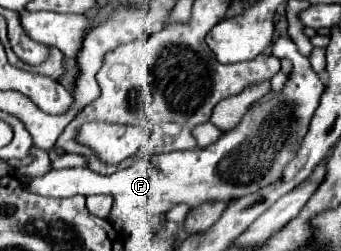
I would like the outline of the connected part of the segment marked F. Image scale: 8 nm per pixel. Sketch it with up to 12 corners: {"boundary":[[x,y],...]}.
{"boundary":[[291,38],[283,90],[215,144],[19,178],[47,198],[109,194],[109,222],[229,204],[277,182],[325,86]]}

